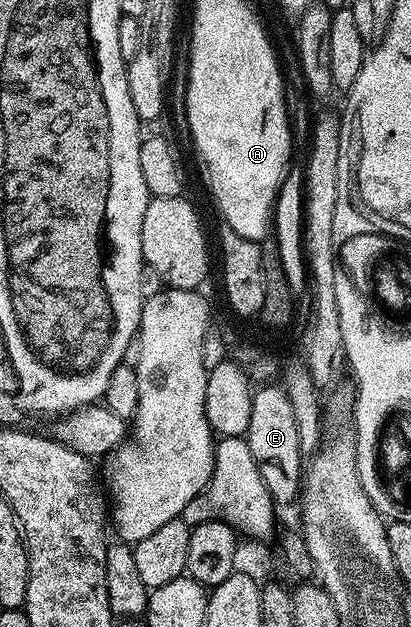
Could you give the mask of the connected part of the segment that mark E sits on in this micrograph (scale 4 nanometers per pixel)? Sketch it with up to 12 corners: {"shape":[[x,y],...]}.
{"shape":[[283,387],[253,391],[246,439],[277,505],[302,491]]}

